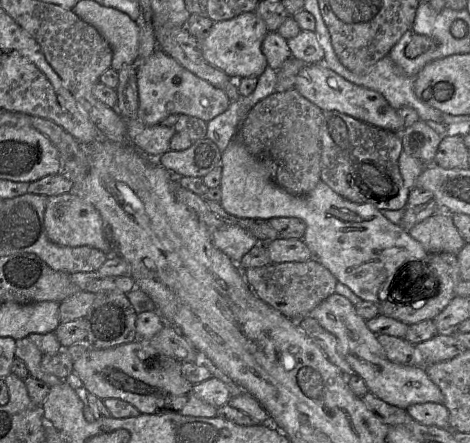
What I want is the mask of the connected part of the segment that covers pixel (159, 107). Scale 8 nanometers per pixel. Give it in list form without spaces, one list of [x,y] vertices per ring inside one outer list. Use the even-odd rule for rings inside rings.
[[[161,49],[146,59],[137,59],[136,76],[137,118],[147,126],[159,125],[172,114],[192,116],[208,122],[225,112],[231,103],[224,90],[195,76]]]

